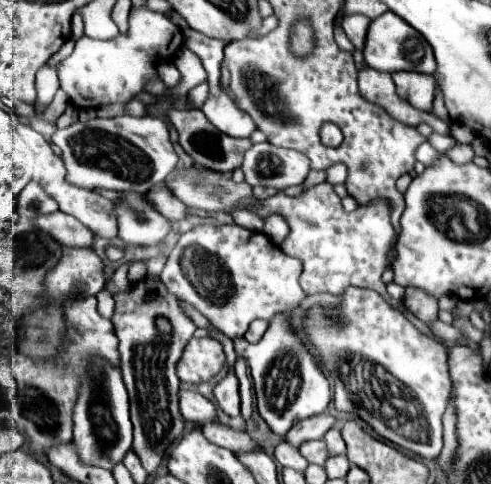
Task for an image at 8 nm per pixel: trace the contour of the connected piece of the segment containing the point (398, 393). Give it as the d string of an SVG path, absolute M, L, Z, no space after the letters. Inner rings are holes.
M347 287L347 291L343 291L343 295L341 295L339 305L309 307L305 317L301 319L301 325L305 331L307 345L313 349L315 355L321 357L323 367L331 373L331 377L335 381L333 405L339 413L351 413L351 415L361 417L385 441L389 441L413 455L419 455L421 459L437 459L439 457L441 447L443 447L441 417L445 413L449 393L451 393L451 377L449 377L449 369L447 369L447 349L439 341L435 341L431 335L419 331L407 317L403 317L403 313L391 309L381 299L379 293L375 293L371 289L361 289L361 287ZM347 353L349 355L357 353L357 355L363 355L365 359L379 363L379 419L369 419L369 417L373 417L371 413L365 413L365 409L351 403L343 381L335 373L333 365L339 363L343 359L343 355L347 355Z

